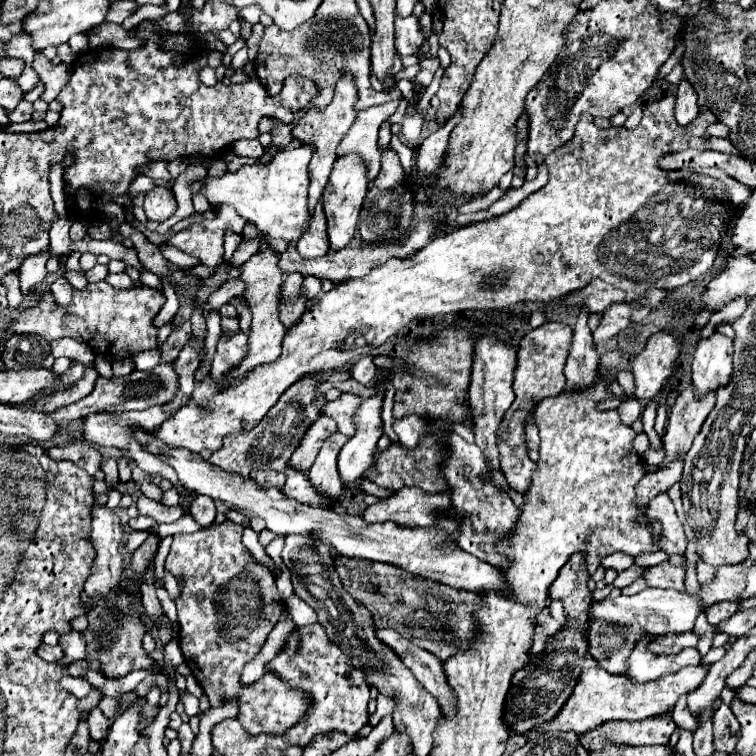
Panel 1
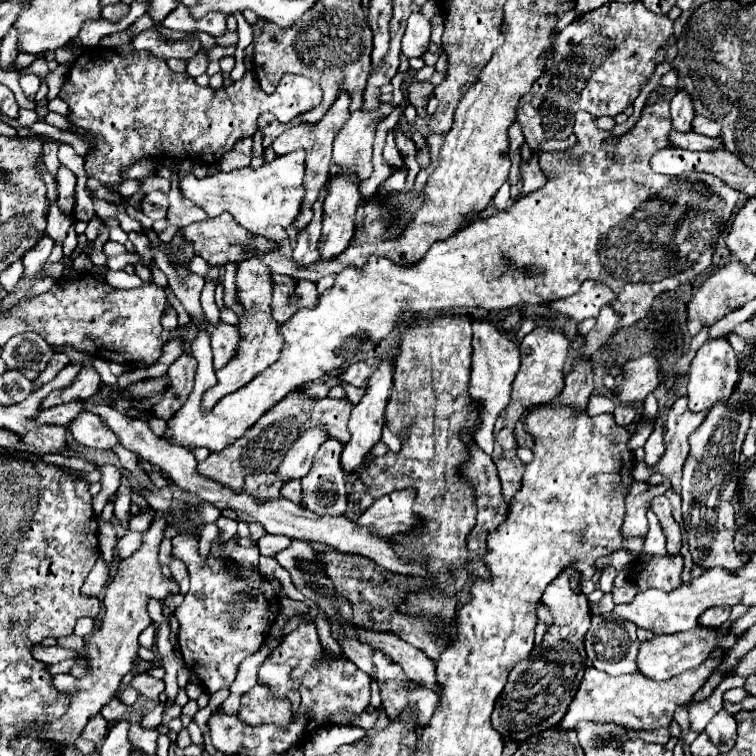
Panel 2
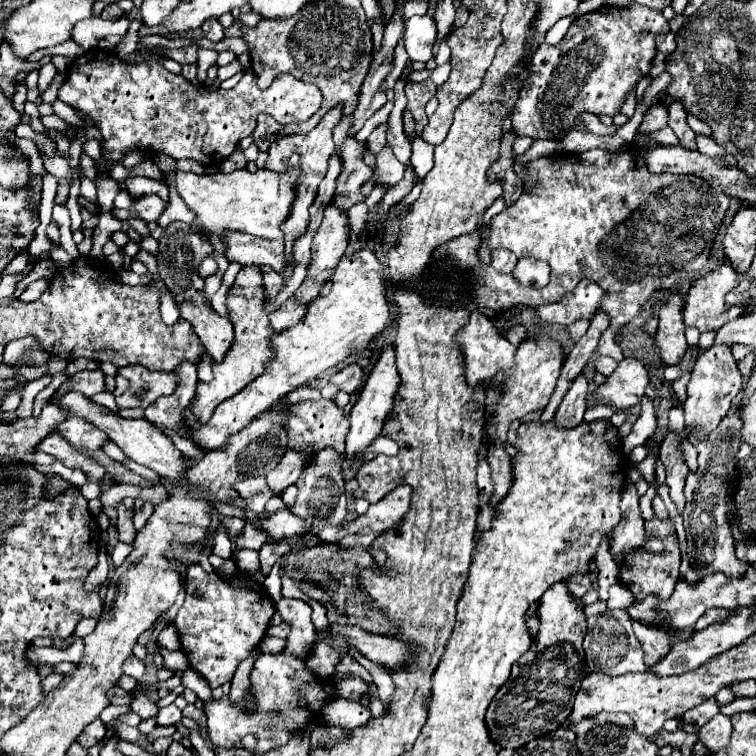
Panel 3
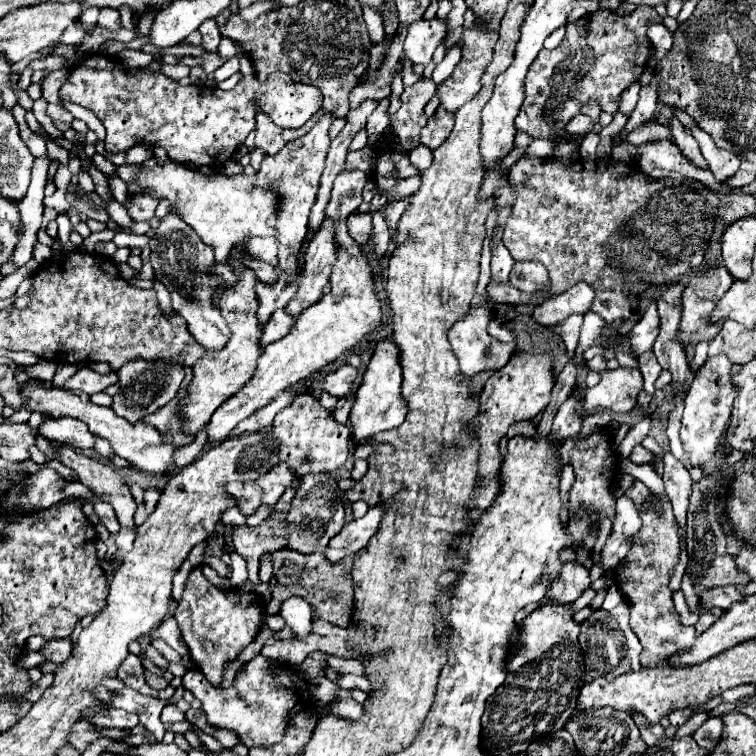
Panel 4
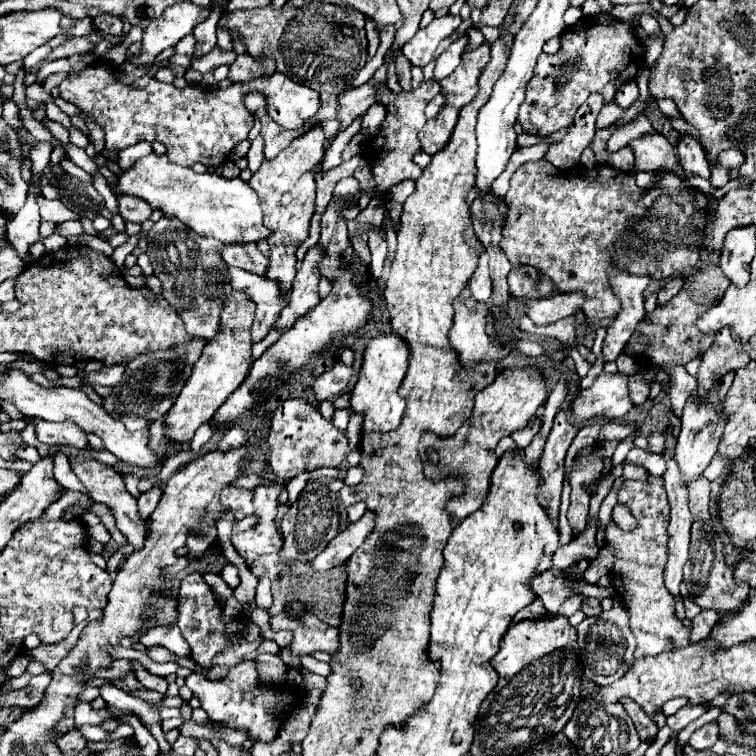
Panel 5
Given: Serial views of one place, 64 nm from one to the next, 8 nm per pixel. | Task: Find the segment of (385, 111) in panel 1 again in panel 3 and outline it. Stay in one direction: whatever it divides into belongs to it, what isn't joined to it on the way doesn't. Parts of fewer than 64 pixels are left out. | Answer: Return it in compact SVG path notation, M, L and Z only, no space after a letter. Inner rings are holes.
M350 114L350 116L344 116L334 128L334 144L342 160L342 174L336 184L334 204L344 210L362 200L358 190L372 176L372 168L364 162L368 144L356 140L356 134L350 132L352 124L354 124L354 116Z

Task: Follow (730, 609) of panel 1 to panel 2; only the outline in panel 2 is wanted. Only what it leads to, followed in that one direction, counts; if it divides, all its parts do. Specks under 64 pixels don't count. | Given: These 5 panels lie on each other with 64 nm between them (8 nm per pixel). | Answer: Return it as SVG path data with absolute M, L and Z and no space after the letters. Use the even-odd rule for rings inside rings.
M710 608L708 612L704 612L700 616L700 624L708 626L708 628L718 628L722 626L726 620L730 618L730 608Z

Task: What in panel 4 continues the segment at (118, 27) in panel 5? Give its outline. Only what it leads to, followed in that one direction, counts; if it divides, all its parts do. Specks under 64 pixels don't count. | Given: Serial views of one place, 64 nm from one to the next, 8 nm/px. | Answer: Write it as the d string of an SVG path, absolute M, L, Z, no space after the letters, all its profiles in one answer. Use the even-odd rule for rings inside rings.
M104 8L100 12L100 18L98 18L98 24L104 26L104 28L110 28L110 30L118 30L122 24L120 24L120 12L114 10L114 8Z

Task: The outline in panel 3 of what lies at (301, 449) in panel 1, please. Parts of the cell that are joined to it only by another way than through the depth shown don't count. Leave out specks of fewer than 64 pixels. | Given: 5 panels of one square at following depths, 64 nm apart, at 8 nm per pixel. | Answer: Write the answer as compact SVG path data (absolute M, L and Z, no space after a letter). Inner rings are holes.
M286 452L284 458L280 460L280 464L266 474L268 486L276 494L282 494L284 488L288 488L290 484L294 484L300 478L300 472L304 472L308 462L310 462L308 452L304 452L304 460L300 460L300 456L296 456L296 452Z

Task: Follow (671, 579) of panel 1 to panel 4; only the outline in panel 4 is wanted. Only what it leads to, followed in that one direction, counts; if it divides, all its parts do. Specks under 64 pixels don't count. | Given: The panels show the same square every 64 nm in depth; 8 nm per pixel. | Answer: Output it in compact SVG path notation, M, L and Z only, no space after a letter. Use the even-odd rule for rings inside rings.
M668 498L662 500L662 510L650 508L650 512L640 512L642 528L634 536L634 546L630 554L624 558L626 564L616 568L614 582L624 592L630 604L630 628L638 637L642 645L640 662L644 666L654 666L670 658L676 650L692 646L696 639L695 627L690 628L681 624L678 613L672 606L672 590L670 590L670 576L680 558L678 548L678 534L676 534L676 520L672 516L672 506Z

